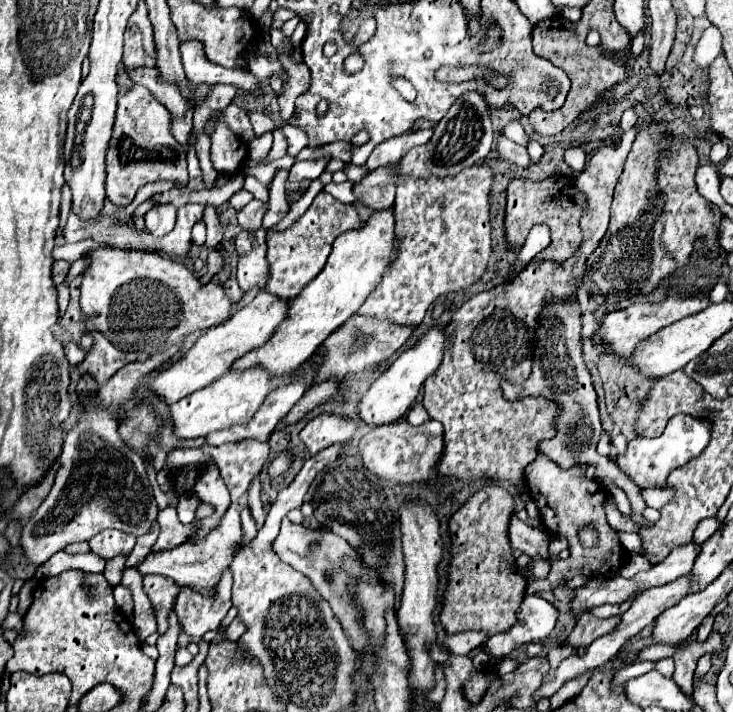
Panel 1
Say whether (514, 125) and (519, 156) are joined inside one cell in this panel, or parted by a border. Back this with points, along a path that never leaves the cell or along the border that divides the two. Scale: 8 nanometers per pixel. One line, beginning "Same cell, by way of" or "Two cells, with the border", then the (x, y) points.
Two cells, with the border (503, 133), (510, 140), (512, 140), (512, 142), (516, 142), (516, 144), (521, 144), (522, 146), (527, 147)

